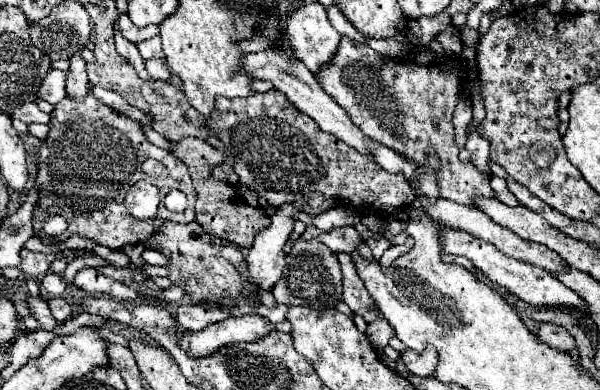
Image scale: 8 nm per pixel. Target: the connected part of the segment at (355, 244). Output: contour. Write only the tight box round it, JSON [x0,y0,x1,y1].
[304,226,372,260]

